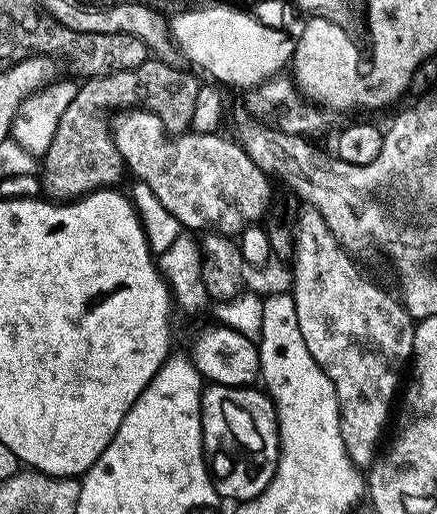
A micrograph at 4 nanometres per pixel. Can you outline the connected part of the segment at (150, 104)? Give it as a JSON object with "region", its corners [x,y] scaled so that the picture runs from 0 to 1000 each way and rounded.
{"region":[[[339,115],[330,126],[318,126],[309,134],[288,134],[286,138],[268,138],[265,142],[243,142],[238,150],[204,150],[197,152],[181,165],[181,175],[176,177],[176,187],[167,193],[167,200],[158,200],[158,210],[149,216],[149,224],[140,224],[140,239],[130,239],[130,263],[121,263],[121,278],[112,278],[112,294],[98,300],[94,307],[94,368],[110,385],[124,387],[135,395],[156,395],[160,391],[174,389],[183,383],[199,381],[201,375],[215,375],[222,368],[252,368],[256,364],[270,362],[272,350],[279,348],[281,337],[286,344],[286,323],[277,302],[268,294],[263,284],[263,268],[259,265],[256,245],[249,241],[249,228],[245,235],[245,212],[272,212],[263,216],[300,216],[311,208],[320,212],[334,212],[341,220],[357,220],[368,232],[373,249],[382,253],[384,261],[391,263],[416,263],[437,251],[437,233],[442,232],[442,206],[451,200],[451,177],[455,175],[460,158],[458,152],[444,150],[449,144],[444,140],[426,142],[423,136],[410,134],[407,125],[380,126],[375,119],[362,115]]]}

